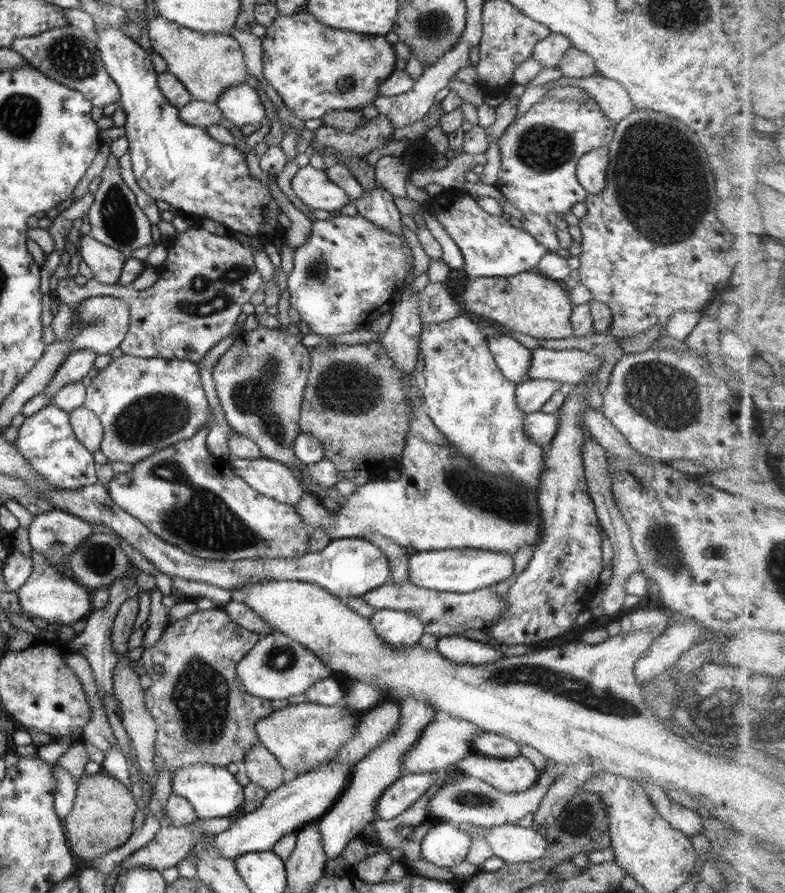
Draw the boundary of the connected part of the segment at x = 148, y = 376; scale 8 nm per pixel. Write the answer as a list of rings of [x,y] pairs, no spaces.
[[[123,354],[118,358],[113,358],[107,367],[99,369],[91,382],[92,384],[86,389],[84,406],[88,408],[90,412],[94,412],[102,424],[104,438],[101,442],[100,452],[108,459],[108,463],[123,462],[136,465],[136,463],[154,455],[156,451],[162,451],[162,448],[173,446],[173,444],[176,444],[178,441],[188,440],[192,438],[192,436],[196,436],[200,430],[204,430],[204,428],[208,426],[208,422],[210,422],[210,418],[212,418],[213,415],[213,411],[206,397],[206,392],[202,387],[198,363],[192,362],[191,360],[172,360],[163,359],[162,357],[146,358]]]

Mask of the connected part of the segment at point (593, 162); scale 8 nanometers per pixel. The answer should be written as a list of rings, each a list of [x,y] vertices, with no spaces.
[[[609,147],[587,152],[578,160],[576,176],[589,195],[598,195],[606,190],[606,177],[610,164]]]

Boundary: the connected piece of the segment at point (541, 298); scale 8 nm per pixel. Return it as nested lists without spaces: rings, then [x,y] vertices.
[[[531,270],[514,276],[470,278],[457,301],[464,314],[471,318],[485,318],[499,327],[523,332],[532,338],[560,340],[573,335],[570,290],[561,282],[550,280]]]

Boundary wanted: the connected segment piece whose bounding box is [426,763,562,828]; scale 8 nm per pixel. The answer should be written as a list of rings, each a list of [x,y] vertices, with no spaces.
[[[557,763],[553,768],[540,770],[537,783],[533,787],[524,790],[524,792],[511,793],[498,790],[495,786],[480,780],[478,777],[466,776],[458,772],[453,780],[441,786],[440,790],[428,800],[426,807],[428,818],[438,818],[456,825],[470,823],[484,828],[506,824],[516,825],[518,820],[522,820],[522,818],[535,812],[550,785],[556,780],[556,771],[560,770],[562,770],[562,765]]]

